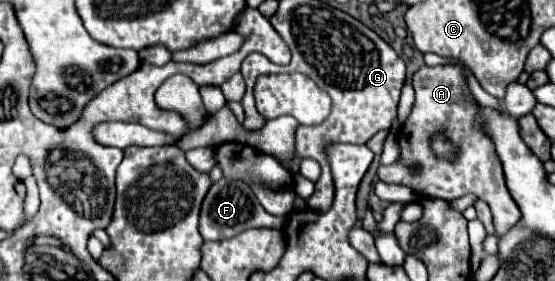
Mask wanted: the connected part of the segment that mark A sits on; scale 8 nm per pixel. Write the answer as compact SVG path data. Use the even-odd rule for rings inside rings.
M455 63L437 67L425 65L413 75L413 89L415 103L411 115L397 135L399 159L393 165L379 167L379 179L385 183L411 187L417 197L437 197L451 201L473 193L489 205L495 233L507 233L519 221L521 211L505 187L505 175L499 163L499 155L495 155L495 145L491 143L491 137L483 131L483 127L479 127L479 103L475 101L467 85L465 69ZM435 131L443 131L443 135L447 135L447 141L457 147L455 161L439 159L439 155L431 151L431 139Z

